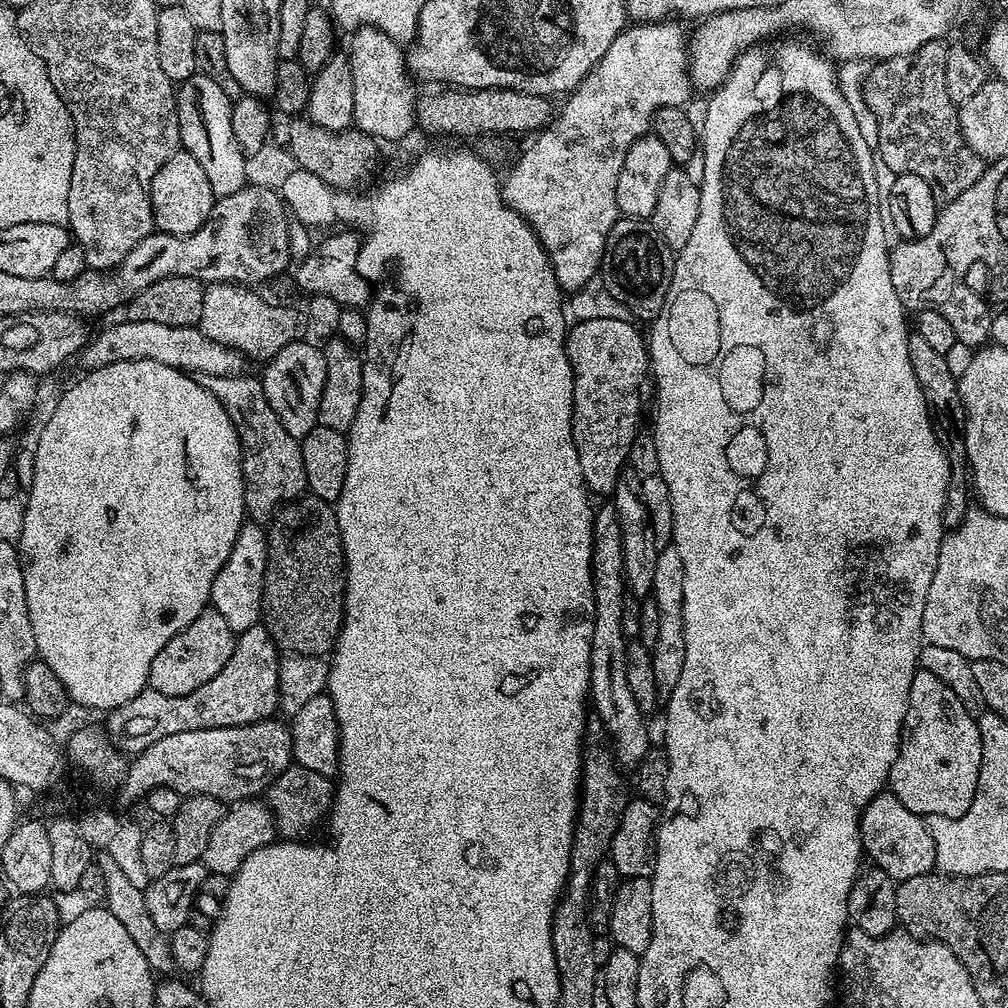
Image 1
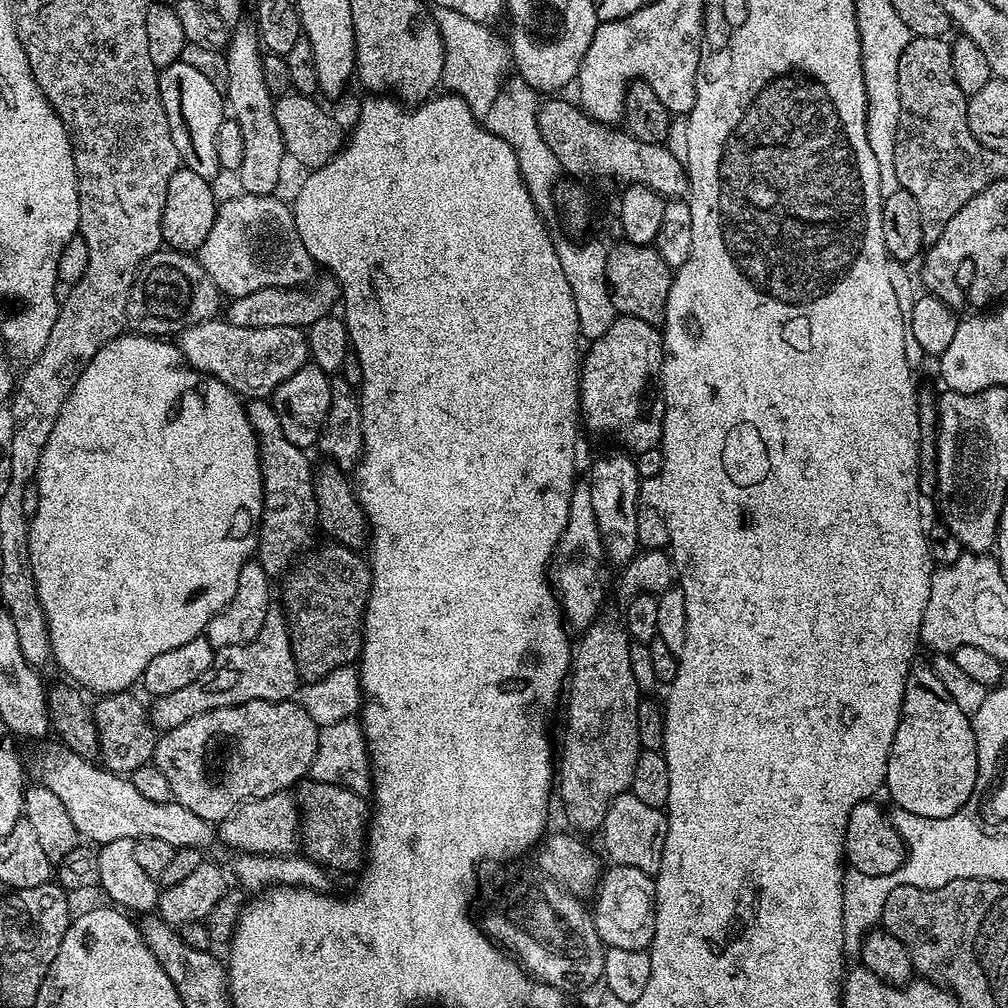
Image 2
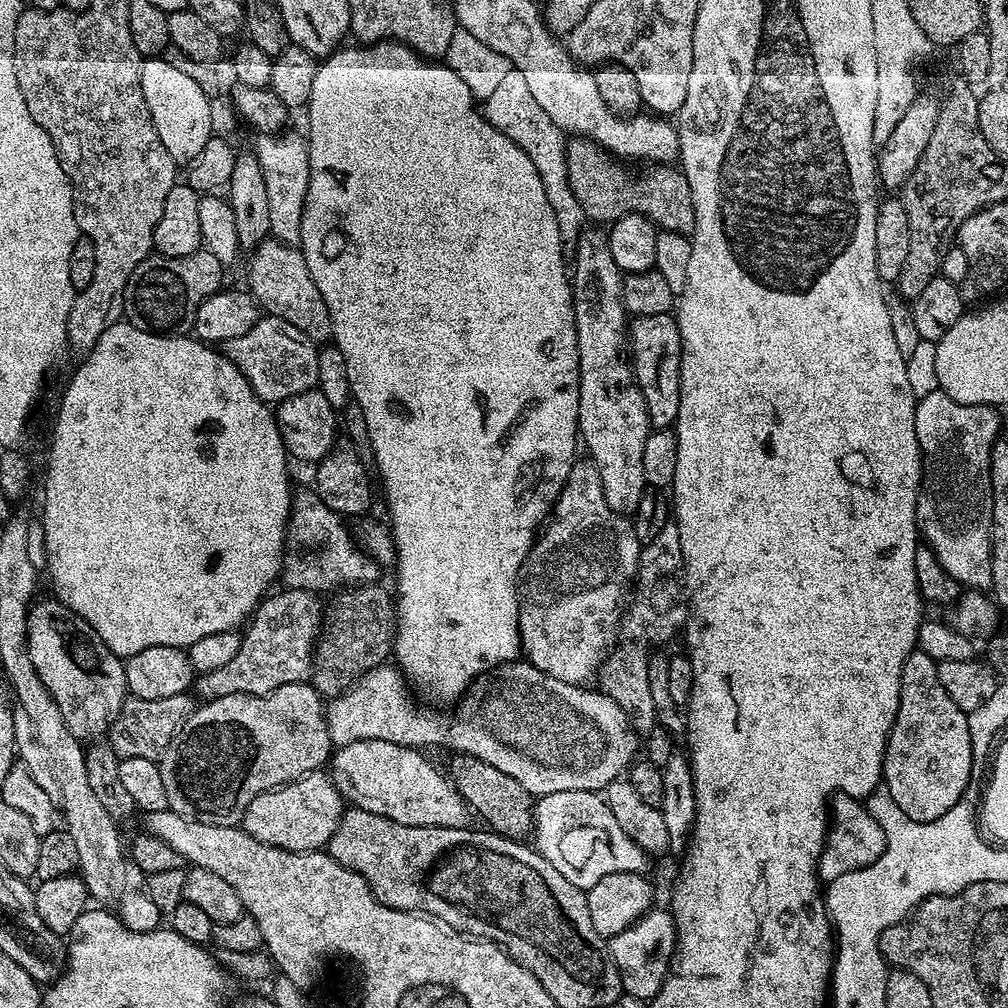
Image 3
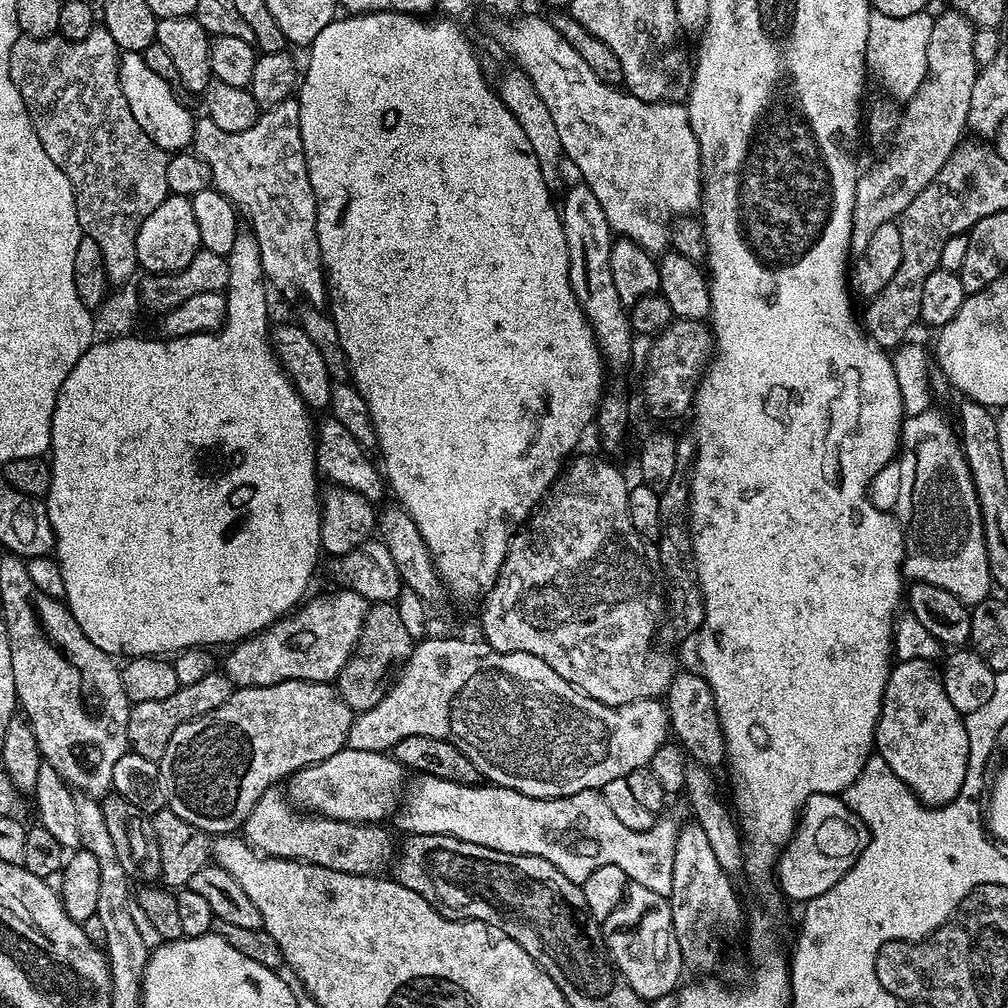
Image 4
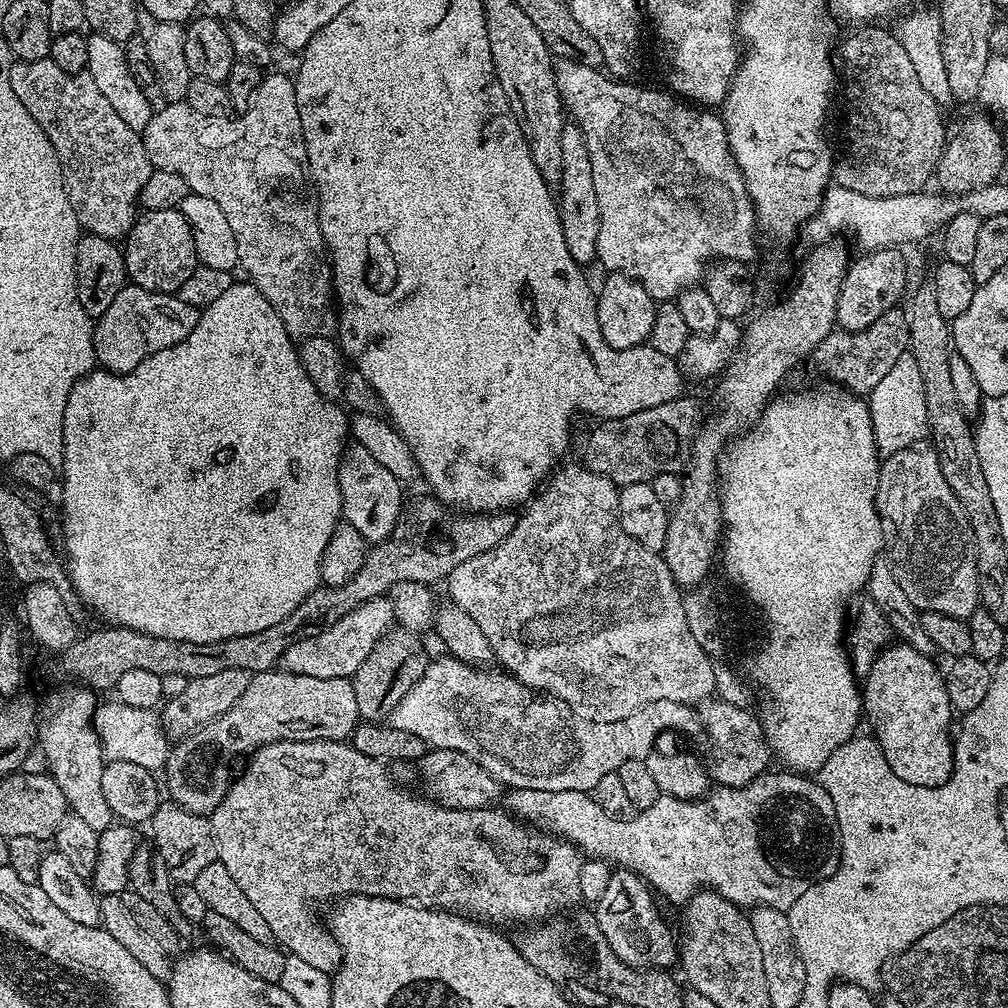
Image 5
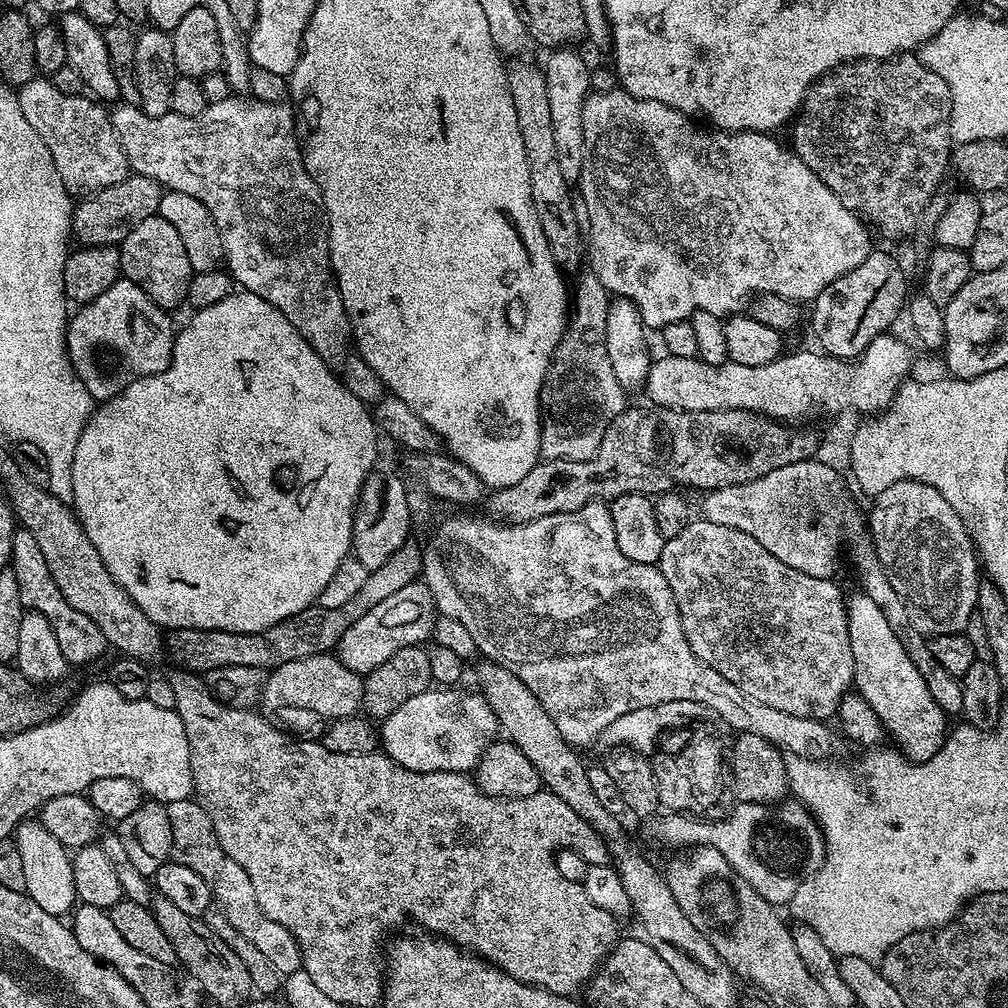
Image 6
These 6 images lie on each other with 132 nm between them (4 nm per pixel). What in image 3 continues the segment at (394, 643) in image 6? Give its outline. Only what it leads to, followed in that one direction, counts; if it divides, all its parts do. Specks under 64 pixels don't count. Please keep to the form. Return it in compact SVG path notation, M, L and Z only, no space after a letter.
M281 587L279 591L273 591L256 605L238 654L226 666L195 677L194 692L201 701L226 698L226 694L265 696L282 686L305 683L311 677L312 658L322 627L321 597L315 592L293 588Z

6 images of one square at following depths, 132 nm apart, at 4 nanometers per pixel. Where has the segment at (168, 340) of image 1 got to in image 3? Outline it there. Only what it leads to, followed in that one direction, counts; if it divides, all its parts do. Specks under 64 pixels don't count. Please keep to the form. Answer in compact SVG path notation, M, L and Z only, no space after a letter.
M265 315L242 338L230 338L222 351L250 382L258 398L275 406L294 394L302 394L318 385L318 346L298 326L290 326L277 316Z

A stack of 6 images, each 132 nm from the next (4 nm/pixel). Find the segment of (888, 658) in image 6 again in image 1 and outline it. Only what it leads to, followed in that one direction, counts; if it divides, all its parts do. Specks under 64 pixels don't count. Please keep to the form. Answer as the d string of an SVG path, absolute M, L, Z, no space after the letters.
M917 670L914 682L910 682L910 698L904 719L904 734L900 738L898 758L894 758L894 766L888 775L887 787L893 796L914 814L922 817L942 816L945 820L958 820L970 810L970 802L974 802L974 794L978 790L978 774L982 770L982 738L977 717L966 710L966 706L934 674Z

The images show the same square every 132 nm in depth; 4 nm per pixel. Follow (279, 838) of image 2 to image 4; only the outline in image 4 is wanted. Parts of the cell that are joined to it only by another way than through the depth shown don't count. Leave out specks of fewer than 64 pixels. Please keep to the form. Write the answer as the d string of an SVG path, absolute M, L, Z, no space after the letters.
M345 746L317 764L287 777L286 795L297 809L351 824L380 824L399 809L406 787L406 769L388 752L354 750Z

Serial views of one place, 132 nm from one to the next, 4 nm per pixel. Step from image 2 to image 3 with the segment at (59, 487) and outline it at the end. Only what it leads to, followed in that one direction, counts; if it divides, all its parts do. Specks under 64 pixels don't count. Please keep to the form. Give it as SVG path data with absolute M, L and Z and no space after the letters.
M121 322L110 326L110 330L106 330L102 334L102 338L98 338L98 342L94 342L94 346L81 360L84 361L77 366L76 373L69 378L68 385L64 388L64 397L61 398L60 409L56 412L56 425L52 428L52 445L48 448L48 477L44 480L42 521L45 526L46 554L48 555L46 572L47 575L52 575L52 588L56 591L53 592L55 599L64 604L71 612L76 612L86 622L90 622L90 626L96 631L100 641L114 655L121 658L138 654L138 650L146 650L146 646L174 646L187 650L191 644L198 642L198 638L206 638L206 634L222 634L239 629L241 627L239 624L243 625L256 611L256 605L269 595L270 589L273 587L271 584L275 580L277 583L284 562L284 542L288 538L288 516L292 513L294 487L292 488L291 482L288 481L290 457L287 450L284 449L284 439L280 433L280 427L276 425L275 411L265 401L260 400L258 394L254 394L254 390L250 386L250 382L246 382L242 370L238 370L238 366L234 366L234 362L230 362L230 358L226 358L223 351L188 334L159 336L153 332L138 330L127 322Z

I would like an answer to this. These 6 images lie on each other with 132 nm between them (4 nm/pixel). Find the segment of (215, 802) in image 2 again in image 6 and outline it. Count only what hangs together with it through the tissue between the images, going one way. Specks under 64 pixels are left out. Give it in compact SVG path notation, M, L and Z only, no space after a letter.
M323 652L271 669L264 682L262 712L293 733L312 734L315 728L320 730L334 720L357 715L363 702L364 681L361 673L346 670L339 656Z

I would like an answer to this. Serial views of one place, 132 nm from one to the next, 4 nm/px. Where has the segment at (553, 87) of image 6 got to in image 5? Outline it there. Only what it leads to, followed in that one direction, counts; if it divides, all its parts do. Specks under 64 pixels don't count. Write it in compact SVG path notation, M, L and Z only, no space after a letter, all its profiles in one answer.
M574 122L565 123L562 130L562 178L558 185L558 207L562 238L566 238L570 258L574 258L576 264L588 266L596 260L598 250L598 194L594 194L594 166L590 166L590 150L586 150L586 138L582 138L582 130Z

